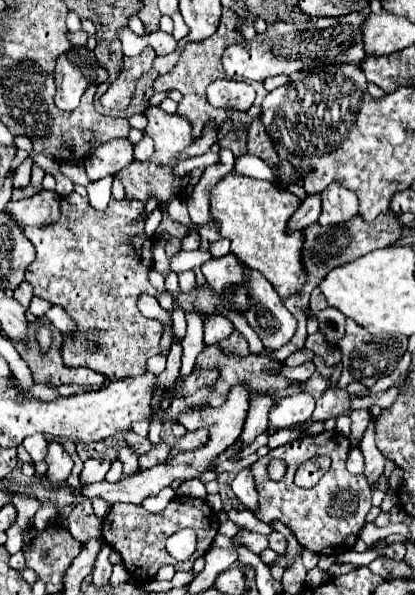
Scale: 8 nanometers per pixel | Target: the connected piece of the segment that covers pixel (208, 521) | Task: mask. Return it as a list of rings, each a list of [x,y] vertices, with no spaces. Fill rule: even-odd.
[[[174,497],[168,507],[162,511],[162,513],[150,513],[146,511],[142,505],[130,505],[130,503],[114,503],[110,513],[106,515],[104,519],[104,525],[102,525],[102,537],[106,539],[106,543],[116,549],[120,555],[122,555],[122,561],[128,569],[128,573],[134,577],[134,579],[152,579],[156,575],[156,571],[170,563],[174,565],[176,571],[190,571],[194,561],[198,557],[202,557],[216,533],[218,533],[218,515],[212,511],[212,507],[204,501],[204,499],[192,499],[192,497]],[[184,527],[190,527],[196,531],[198,535],[198,547],[196,547],[196,553],[188,559],[188,561],[176,561],[168,551],[166,551],[166,539],[170,535],[174,535],[176,531],[184,529]]]

